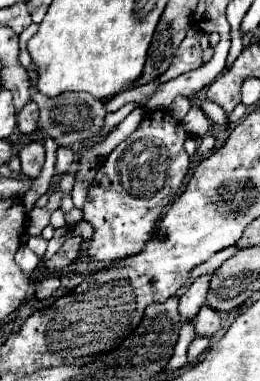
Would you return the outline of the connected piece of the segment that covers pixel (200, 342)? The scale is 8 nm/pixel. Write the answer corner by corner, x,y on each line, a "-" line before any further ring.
198,335
198,337
190,343
190,347
188,347
188,361
190,361
190,363
196,361
208,347
210,347
210,339

